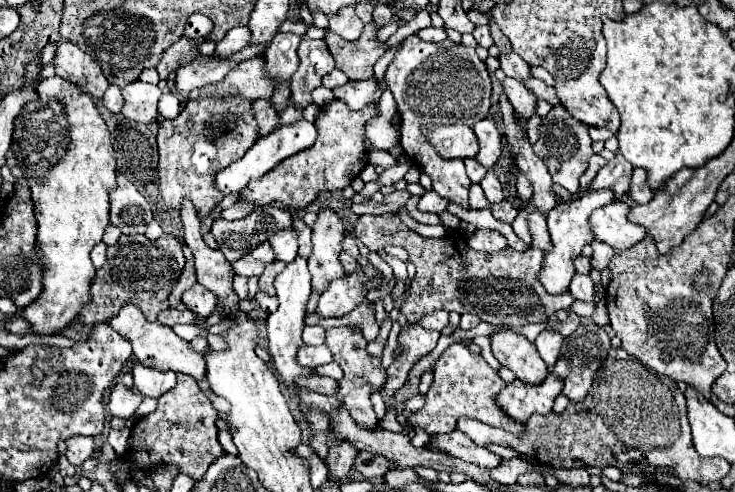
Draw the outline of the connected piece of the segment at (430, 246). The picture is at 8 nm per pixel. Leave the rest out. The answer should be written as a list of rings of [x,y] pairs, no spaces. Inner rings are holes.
[[[395,214],[359,216],[355,222],[355,236],[371,252],[383,252],[387,244],[407,250],[409,260],[417,268],[411,294],[401,306],[401,314],[407,322],[417,322],[421,316],[435,310],[447,310],[457,314],[475,314],[483,322],[515,328],[553,318],[555,312],[567,310],[573,304],[569,292],[559,298],[549,298],[545,288],[537,282],[543,262],[543,250],[539,248],[527,248],[525,252],[515,252],[511,248],[501,252],[477,252],[467,246],[461,230],[451,230],[443,238],[423,238],[409,230]]]

